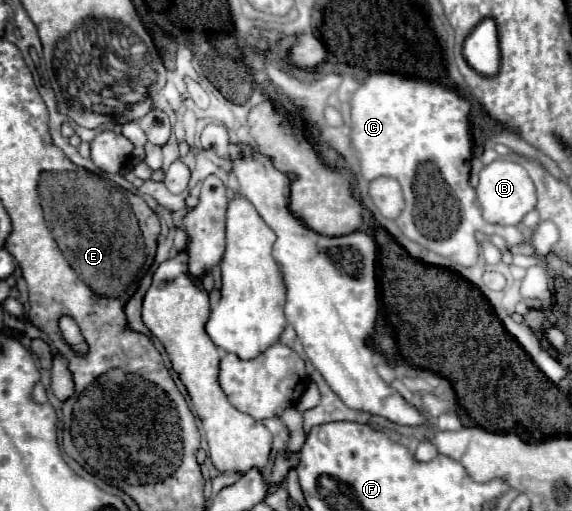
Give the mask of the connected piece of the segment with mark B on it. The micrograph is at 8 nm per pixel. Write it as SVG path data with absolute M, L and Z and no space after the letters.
M497 159L489 165L485 165L479 173L479 185L477 185L477 197L483 209L483 217L489 223L495 225L519 225L519 221L535 209L537 205L537 193L535 185L527 171L511 161L511 159Z

